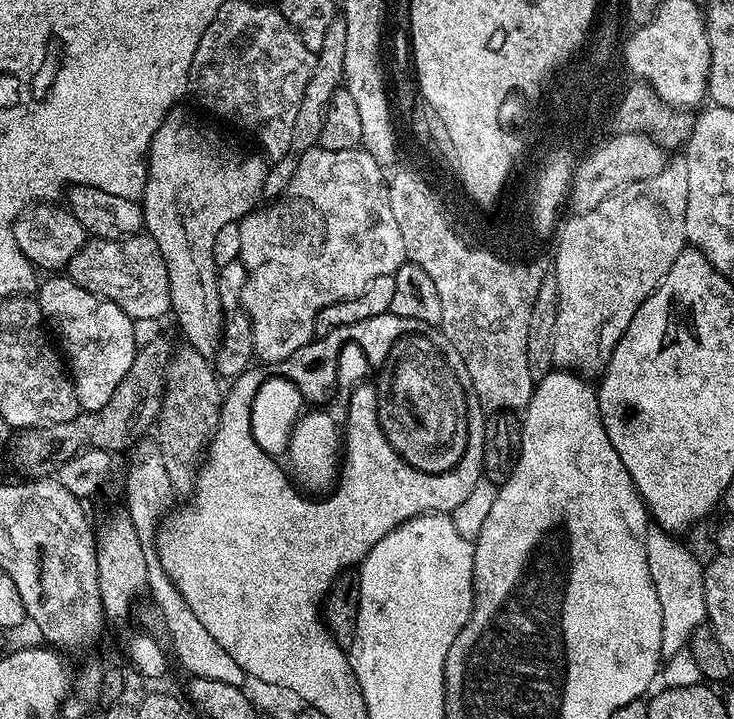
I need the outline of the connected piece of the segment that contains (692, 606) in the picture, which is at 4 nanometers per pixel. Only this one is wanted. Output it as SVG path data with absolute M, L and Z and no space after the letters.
M659 526L649 527L646 534L646 562L650 566L650 578L654 590L658 590L658 603L662 606L662 650L661 657L667 658L687 649L688 640L696 628L705 623L706 594L704 593L704 568L696 561L696 556L684 544L679 544L677 537L671 532L665 532Z

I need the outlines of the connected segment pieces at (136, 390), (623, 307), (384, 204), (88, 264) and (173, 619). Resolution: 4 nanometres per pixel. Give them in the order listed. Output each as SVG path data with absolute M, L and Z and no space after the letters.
M162 334L154 338L154 342L146 342L146 346L136 349L136 357L134 362L130 362L130 370L126 370L126 378L118 382L114 398L110 398L102 410L81 411L79 416L65 424L41 424L17 431L10 440L13 466L25 472L25 477L48 478L84 449L100 448L111 454L117 454L123 448L131 449L145 435L144 428L151 429L160 419L164 383L173 351L174 344L167 340L167 335Z
M676 154L665 163L661 172L654 174L654 178L639 180L633 184L628 184L624 188L619 188L611 196L607 196L605 200L598 202L598 206L594 206L594 210L586 210L579 214L569 215L569 220L566 221L565 219L563 221L562 227L554 240L554 243L556 242L556 273L554 273L554 279L556 281L556 289L558 290L558 322L554 322L553 365L575 372L585 378L599 377L604 369L608 367L612 351L622 338L622 334L626 334L626 326L630 326L630 318L634 318L634 314L642 306L642 302L646 302L646 298L650 298L650 294L660 285L662 278L666 278L666 274L670 274L670 266L674 266L674 258L678 258L678 254L684 252L686 247L684 235L686 234L687 189L686 162L683 155Z
M317 146L299 153L294 178L290 178L290 182L284 187L284 193L275 197L269 204L272 204L269 208L261 207L259 210L253 210L239 221L242 236L239 261L248 275L242 286L240 307L250 318L252 355L264 366L280 364L298 350L302 350L302 346L311 344L317 335L316 319L322 310L326 310L326 306L334 306L334 302L342 302L346 298L354 298L358 294L362 294L362 290L366 290L366 286L370 286L370 282L374 282L374 278L395 276L397 270L406 262L402 233L398 231L398 221L394 218L394 210L390 210L390 198L388 188L384 184L382 170L379 169L374 157L369 152L365 152L363 147L357 146L350 150L326 150Z
M147 234L127 236L123 242L89 239L80 247L78 254L74 254L66 275L78 282L78 286L114 302L132 320L160 320L169 315L172 303L166 262L162 258L162 250L158 250L158 242Z
M155 558L149 559L148 562L147 591L150 596L152 592L153 601L151 600L151 603L162 621L162 628L164 624L165 630L168 631L172 652L176 655L177 662L188 671L188 674L214 679L217 682L230 682L238 685L245 683L246 677L238 666L238 662L234 662L234 658L230 658L230 654L226 654L226 650L222 650L222 646L218 646L218 642L214 642L214 637L206 631L206 626L202 626L202 622L198 622L198 618L195 616L194 610L190 610L186 598L182 598L182 594L178 594L174 582L170 580L166 570L160 565L160 561Z

